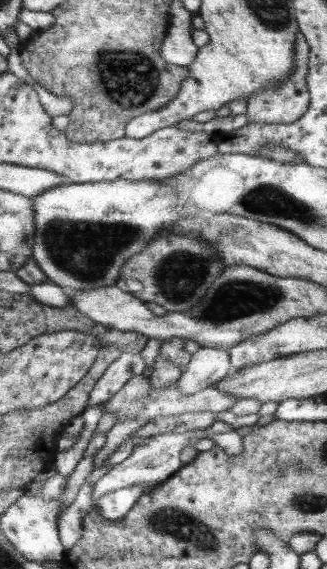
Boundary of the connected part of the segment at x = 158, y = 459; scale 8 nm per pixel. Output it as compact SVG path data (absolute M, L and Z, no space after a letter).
M215 422L208 430L190 430L183 434L171 432L169 434L160 434L159 436L145 437L140 444L138 444L132 455L123 462L116 464L105 476L101 477L94 484L94 502L108 492L115 492L121 488L133 488L135 485L152 484L153 487L159 483L164 483L168 478L171 478L181 467L181 454L183 448L194 444L201 438L209 438L213 433L221 432L223 425Z

